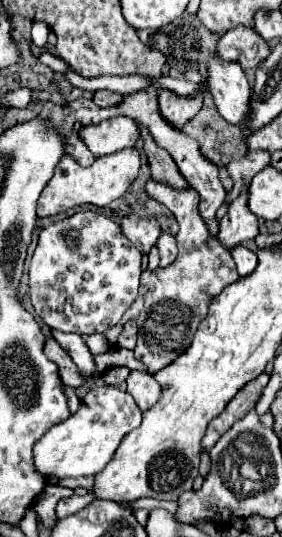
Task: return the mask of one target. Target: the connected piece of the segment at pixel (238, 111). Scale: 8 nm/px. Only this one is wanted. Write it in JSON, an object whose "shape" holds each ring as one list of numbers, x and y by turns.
{"shape":[[214,55,208,65,208,87,222,119,246,129,250,117,250,85,240,65]]}

